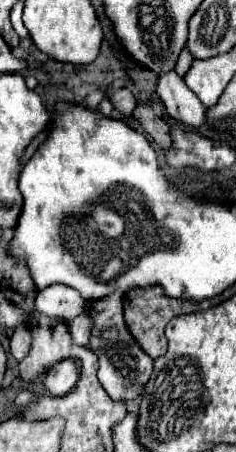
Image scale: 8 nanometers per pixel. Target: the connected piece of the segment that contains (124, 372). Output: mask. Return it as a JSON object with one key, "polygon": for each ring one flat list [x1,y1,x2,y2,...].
{"polygon":[[115,291,109,297,89,303,89,315,95,321,89,347,99,357,99,371,97,371,99,383,113,401,137,399,145,383,149,381,149,375,153,371,153,359,139,347,139,343,133,339,123,321,123,293]]}

